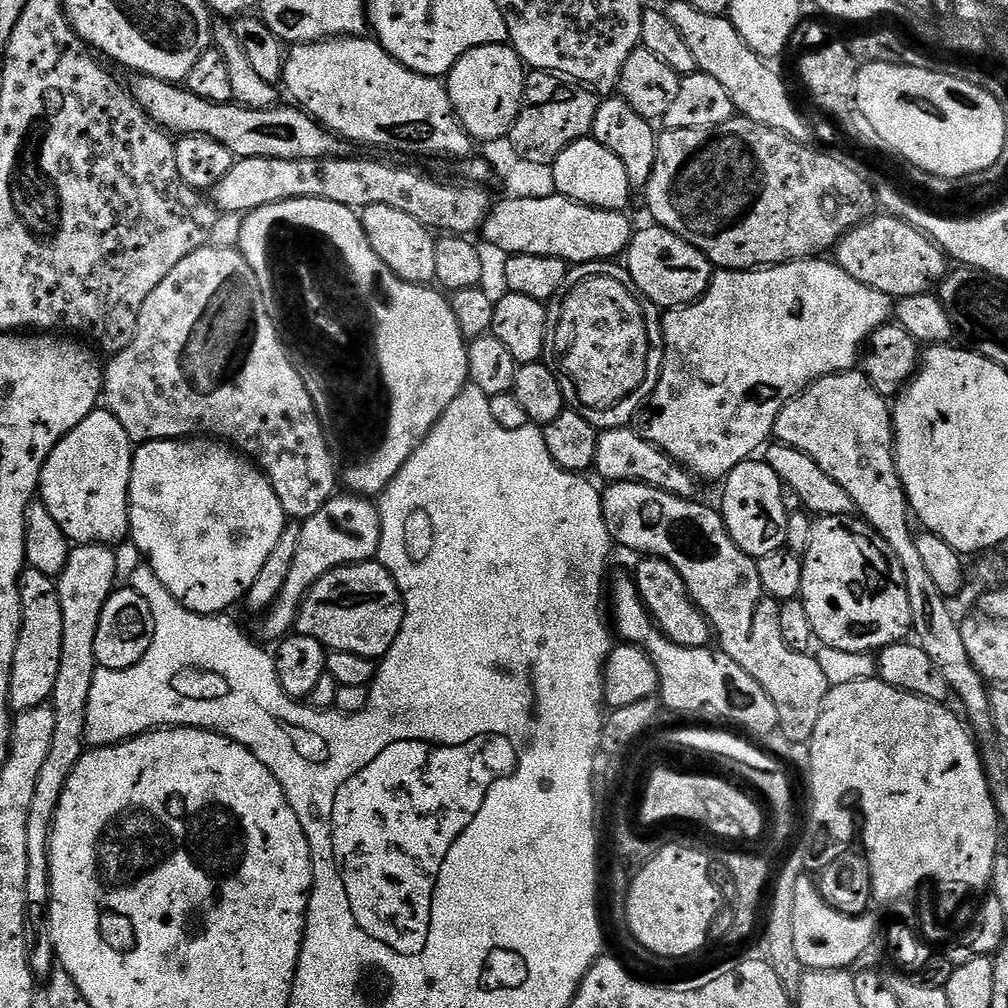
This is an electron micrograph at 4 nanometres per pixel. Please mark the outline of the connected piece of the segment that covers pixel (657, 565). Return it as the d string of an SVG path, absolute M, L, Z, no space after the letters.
M649 556L641 559L641 564L634 571L636 589L647 606L649 614L655 620L657 628L669 636L678 646L687 648L707 648L713 643L714 633L708 619L700 612L692 596L686 590L686 582L682 582L682 574L670 566L670 562Z

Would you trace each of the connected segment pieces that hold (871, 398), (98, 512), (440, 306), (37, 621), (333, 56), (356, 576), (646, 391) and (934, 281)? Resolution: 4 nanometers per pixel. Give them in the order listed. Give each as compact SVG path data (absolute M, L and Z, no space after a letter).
M863 371L833 372L831 376L817 380L780 411L772 434L779 443L794 446L794 450L802 450L802 454L810 454L810 458L818 462L818 466L822 466L846 494L850 494L855 511L875 532L882 534L886 542L890 542L890 550L894 550L906 578L915 639L946 678L951 695L960 699L963 715L979 743L990 743L992 734L994 738L997 731L992 716L992 693L984 675L966 652L960 620L948 605L951 604L949 597L938 590L930 570L926 570L926 562L922 562L918 554L908 495L896 465L896 429L892 426L889 401L868 381Z
M97 407L50 454L40 475L38 496L50 510L50 518L62 526L62 534L73 545L116 546L129 535L128 495L134 445L122 422L107 407Z
M302 198L262 206L244 216L238 247L246 258L246 262L250 262L250 270L258 274L258 286L262 290L264 301L272 306L268 309L270 318L276 324L280 339L284 341L288 355L292 357L292 362L296 365L302 382L306 382L306 390L310 390L310 398L314 402L316 413L320 416L321 424L324 425L325 433L331 437L337 449L341 448L338 456L342 461L343 487L345 484L348 487L345 489L357 496L379 497L385 486L396 477L398 470L402 470L410 454L414 454L414 450L426 438L426 434L430 434L438 418L442 418L450 402L454 402L454 398L458 398L458 394L464 389L464 385L469 383L468 344L462 330L458 330L458 318L454 318L451 299L435 287L399 280L386 266L386 262L382 262L378 254L374 254L364 228L360 224L359 215L353 209L342 206L338 202Z
M25 567L20 576L22 602L22 630L14 666L10 674L10 698L13 713L19 714L47 705L52 699L58 666L62 662L62 602L58 598L56 580L42 574L42 570Z
M340 36L336 40L320 40L317 44L295 45L284 61L282 84L312 119L353 145L373 144L376 148L393 148L412 156L449 156L457 162L473 155L472 135L460 124L445 81L402 66L375 38Z
M378 562L347 564L345 568L330 570L318 582L300 604L300 613L296 619L295 631L302 636L309 636L322 642L325 648L333 652L358 654L369 658L382 658L394 646L394 638L398 638L398 630L404 621L404 599L400 593L400 585L390 573Z
M593 262L569 267L563 289L547 301L546 307L548 329L544 356L558 378L558 386L562 386L567 407L582 414L598 430L629 427L648 403L664 361L664 330L656 305L634 286L627 267L619 268L616 262Z
M891 214L873 215L863 224L851 228L835 246L834 263L846 270L846 274L850 274L852 278L858 278L858 282L862 282L864 286L870 286L893 298L932 292L950 271L949 257L945 256L943 250L925 232L919 232L913 224L907 224L899 216Z

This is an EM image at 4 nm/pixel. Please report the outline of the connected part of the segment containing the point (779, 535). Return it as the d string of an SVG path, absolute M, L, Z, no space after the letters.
M760 458L744 460L724 477L722 487L724 497L718 503L718 511L724 518L730 538L734 538L747 556L759 558L785 547L788 512L782 502L783 484L768 463Z

